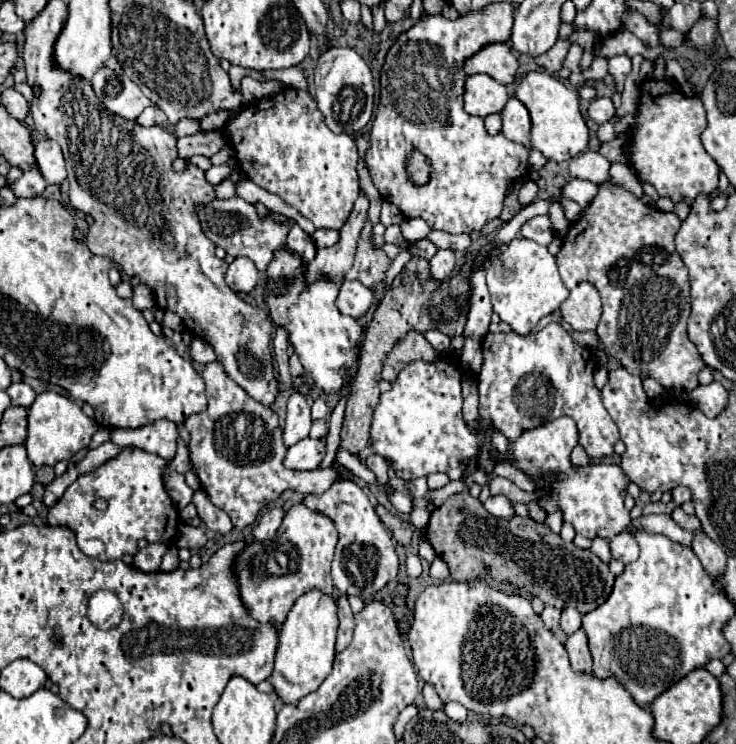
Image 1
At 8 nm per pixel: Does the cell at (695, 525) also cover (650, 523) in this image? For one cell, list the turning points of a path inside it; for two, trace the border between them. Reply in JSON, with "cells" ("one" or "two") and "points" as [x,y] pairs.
{"cells":"two","points":[[671,515],[673,517],[673,520],[676,520],[677,524],[681,525],[681,528],[684,528],[685,530],[695,533]]}

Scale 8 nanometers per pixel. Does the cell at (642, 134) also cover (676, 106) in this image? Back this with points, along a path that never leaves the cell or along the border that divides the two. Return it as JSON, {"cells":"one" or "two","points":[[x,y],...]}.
{"cells":"one","points":[[642,132],[651,125]]}

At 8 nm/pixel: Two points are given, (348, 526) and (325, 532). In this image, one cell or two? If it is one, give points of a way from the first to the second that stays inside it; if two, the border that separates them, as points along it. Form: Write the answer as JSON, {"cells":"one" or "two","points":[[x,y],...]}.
{"cells":"two","points":[[303,501],[309,508],[329,516],[337,527],[338,542],[330,571],[335,592]]}

